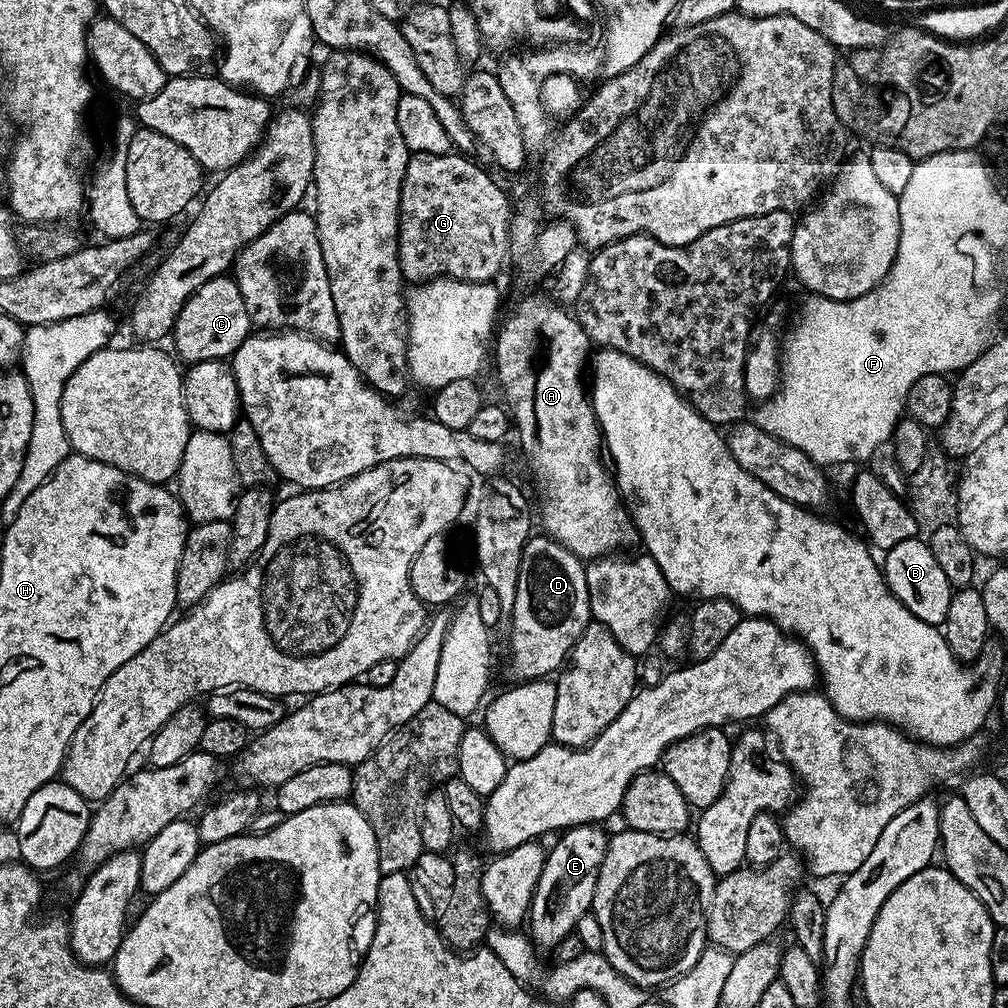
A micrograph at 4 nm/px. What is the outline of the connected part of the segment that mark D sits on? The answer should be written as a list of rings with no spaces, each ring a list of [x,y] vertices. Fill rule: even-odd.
[[[534,534],[526,542],[526,546],[522,549],[522,562],[518,566],[518,590],[514,593],[514,606],[512,607],[512,615],[510,617],[510,623],[512,623],[512,672],[516,675],[515,679],[517,681],[523,682],[548,678],[551,677],[551,672],[553,674],[559,673],[565,667],[568,657],[572,655],[572,648],[578,642],[584,627],[590,622],[586,574],[584,573],[585,567],[585,561],[580,560],[570,550],[566,550],[566,546],[562,546],[557,540],[552,539],[547,534]]]

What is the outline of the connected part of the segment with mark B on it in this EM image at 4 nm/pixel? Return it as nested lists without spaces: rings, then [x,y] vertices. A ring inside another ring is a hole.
[[[920,538],[898,542],[898,546],[883,553],[882,571],[890,591],[906,610],[910,610],[910,614],[914,614],[914,618],[922,618],[922,622],[933,626],[943,625],[954,589],[950,582],[946,582],[946,574],[939,568],[928,543]]]

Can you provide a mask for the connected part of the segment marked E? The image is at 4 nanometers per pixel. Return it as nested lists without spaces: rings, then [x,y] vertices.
[[[591,824],[569,828],[553,848],[547,849],[542,878],[538,878],[538,886],[532,896],[532,907],[528,909],[527,923],[532,924],[530,936],[537,949],[555,949],[557,944],[575,933],[578,918],[582,918],[582,914],[591,909],[604,851],[608,849],[610,839],[609,833],[604,833],[600,828],[603,827]]]

